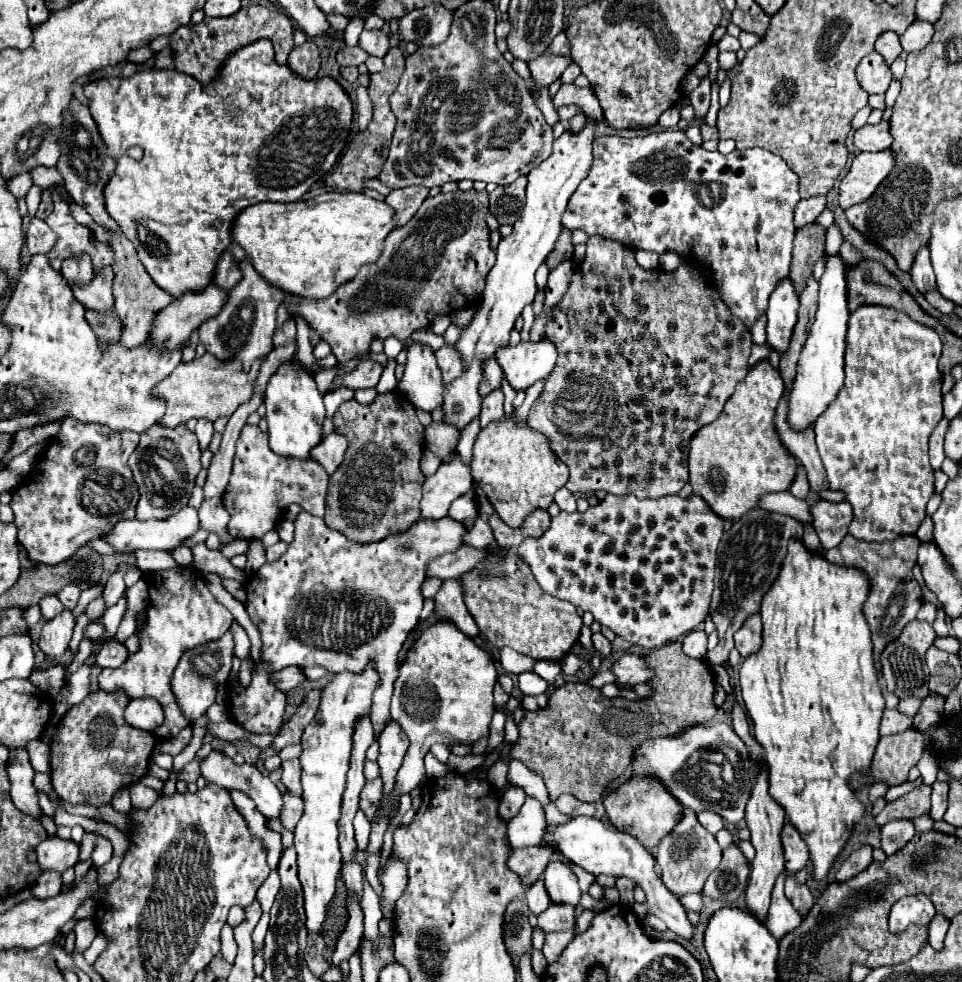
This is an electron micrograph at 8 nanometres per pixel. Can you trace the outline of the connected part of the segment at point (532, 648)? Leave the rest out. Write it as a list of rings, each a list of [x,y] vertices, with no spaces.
[[[502,549],[488,557],[488,561],[482,561],[472,573],[462,575],[462,581],[468,611],[476,619],[480,633],[484,633],[496,649],[512,647],[530,657],[560,661],[578,641],[582,619],[576,607],[544,593],[532,577],[530,567],[516,557],[514,549]]]

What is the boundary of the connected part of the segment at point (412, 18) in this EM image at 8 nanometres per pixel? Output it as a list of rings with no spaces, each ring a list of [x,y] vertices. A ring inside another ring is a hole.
[[[428,5],[404,15],[398,31],[402,41],[414,41],[416,45],[438,45],[448,39],[452,21],[452,9],[446,9],[444,5]]]

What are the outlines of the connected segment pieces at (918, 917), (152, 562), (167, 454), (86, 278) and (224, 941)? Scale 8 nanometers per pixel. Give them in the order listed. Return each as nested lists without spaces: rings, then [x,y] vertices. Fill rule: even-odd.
[[[914,895],[898,899],[890,909],[890,933],[902,933],[910,925],[926,927],[935,916],[936,910],[928,897]]]
[[[136,550],[136,559],[138,559],[138,569],[144,571],[144,573],[146,571],[166,571],[166,569],[182,567],[166,551]]]
[[[180,423],[174,429],[152,427],[150,431],[144,433],[144,439],[146,441],[140,441],[140,445],[136,447],[136,451],[128,461],[134,473],[134,481],[138,483],[140,489],[136,519],[138,521],[168,519],[188,503],[188,497],[194,487],[194,479],[202,469],[198,437],[194,431],[186,427],[186,423]]]
[[[82,257],[82,261],[62,261],[62,275],[70,285],[88,285],[94,279],[94,269],[88,257]]]
[[[226,923],[221,930],[221,954],[228,963],[234,961],[236,957],[236,941],[234,941],[234,935],[232,935],[232,927]]]

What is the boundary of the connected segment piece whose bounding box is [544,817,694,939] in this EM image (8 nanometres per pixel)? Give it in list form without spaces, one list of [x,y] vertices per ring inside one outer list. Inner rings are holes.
[[[574,817],[564,825],[558,827],[546,827],[546,835],[544,835],[546,845],[556,847],[576,865],[580,865],[582,869],[586,869],[592,875],[612,875],[612,877],[628,877],[632,881],[636,881],[636,885],[642,887],[642,891],[646,893],[646,901],[644,903],[634,903],[632,910],[639,918],[643,920],[646,913],[652,913],[656,917],[660,917],[670,931],[678,933],[680,937],[690,939],[692,935],[692,923],[686,917],[684,907],[680,905],[678,897],[664,885],[660,871],[656,869],[656,857],[630,833],[616,829],[608,819],[594,819],[594,817]]]

